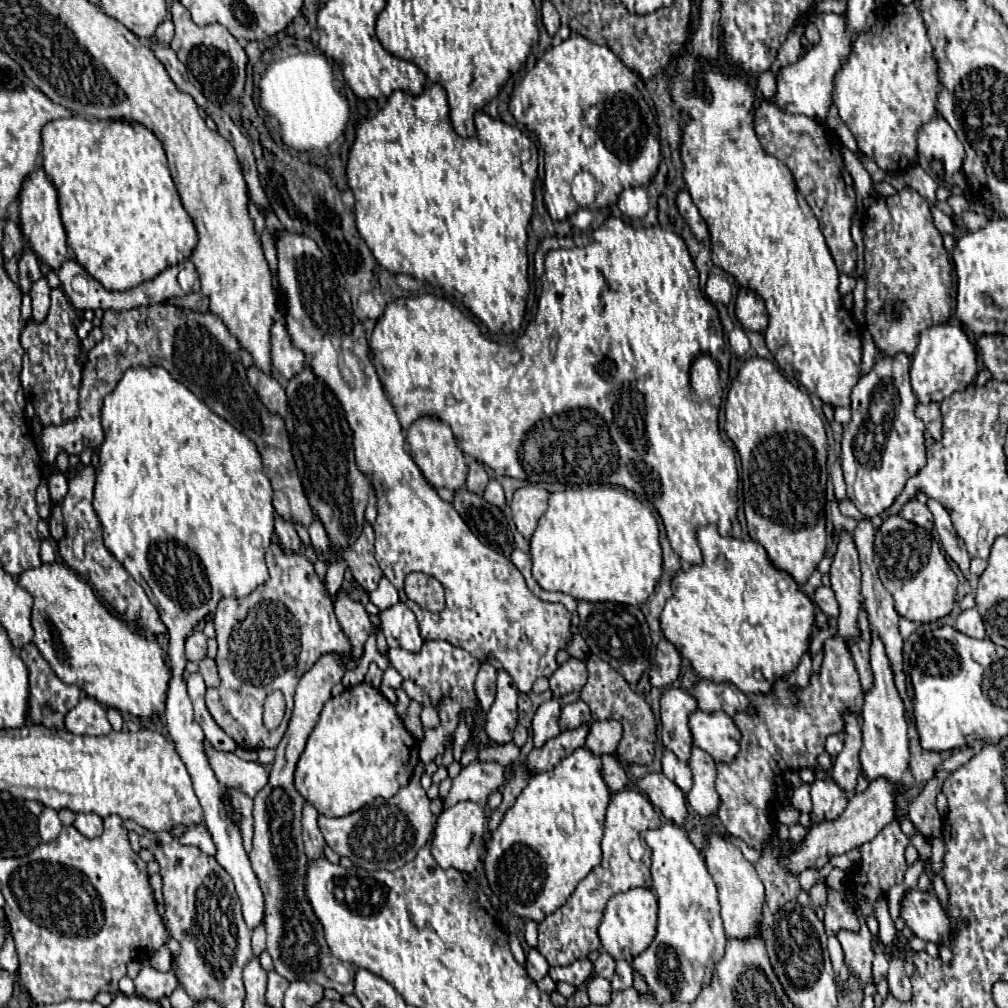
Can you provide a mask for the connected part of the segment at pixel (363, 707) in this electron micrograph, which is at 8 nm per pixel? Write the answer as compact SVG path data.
M362 682L354 688L346 688L340 696L334 696L324 704L320 720L312 730L308 744L298 760L294 786L298 794L318 810L318 814L346 816L370 804L378 796L394 796L400 786L408 784L408 778L412 776L418 760L418 742L404 728L394 706L374 686Z

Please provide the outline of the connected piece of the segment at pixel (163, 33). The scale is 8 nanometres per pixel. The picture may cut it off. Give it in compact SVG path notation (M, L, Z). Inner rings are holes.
M166 18L164 22L160 22L160 24L158 24L158 28L156 28L156 34L154 34L154 36L156 36L158 40L162 40L162 42L166 42L166 44L168 44L168 42L172 40L172 34L174 34L174 24L172 24L172 20L170 20L170 18Z

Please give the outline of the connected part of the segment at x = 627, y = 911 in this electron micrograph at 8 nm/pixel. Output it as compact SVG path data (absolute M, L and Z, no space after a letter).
M632 888L628 892L616 894L616 898L608 902L598 928L602 948L616 960L636 958L650 946L656 934L656 918L658 918L658 902L656 894L650 888Z

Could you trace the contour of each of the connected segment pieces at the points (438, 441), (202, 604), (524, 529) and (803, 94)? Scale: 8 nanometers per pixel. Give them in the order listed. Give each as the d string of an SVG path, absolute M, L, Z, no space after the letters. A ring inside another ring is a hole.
M422 416L410 426L410 430L406 434L406 442L408 442L408 450L410 450L412 460L422 470L424 478L428 480L428 484L432 488L448 488L454 492L464 488L468 466L464 462L464 454L458 448L456 438L454 438L448 424L444 424L436 418L430 418L430 416Z
M162 366L130 368L118 388L108 394L102 408L104 442L98 450L100 466L96 470L94 510L104 526L104 546L124 564L130 576L138 582L138 576L152 590L154 602L160 608L160 618L168 628L168 664L170 684L166 692L166 724L170 738L194 782L194 792L204 808L204 824L212 834L218 848L216 860L232 876L238 898L242 902L244 920L254 930L264 920L264 894L258 878L250 866L250 860L242 848L238 828L226 818L222 802L222 786L216 782L208 758L204 758L204 732L194 722L192 702L186 692L184 668L188 664L184 656L184 642L206 616L216 612L222 598L248 596L256 586L268 580L268 568L264 552L274 536L274 508L272 486L264 474L260 454L250 438L238 432L224 418L214 414L202 400L198 400L184 384L176 382Z
M536 484L520 488L514 492L510 508L512 508L512 516L514 516L518 532L526 540L530 540L538 526L538 520L548 508L548 492Z
M814 14L808 18L820 30L820 42L814 44L798 62L782 66L776 76L776 94L768 102L776 104L784 112L790 114L804 114L810 118L826 120L828 108L832 104L832 90L834 90L834 74L848 56L852 40L846 36L846 22L842 14Z

